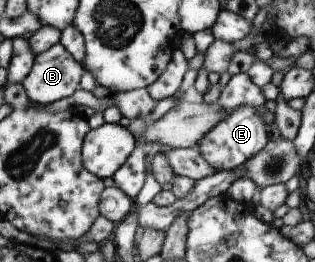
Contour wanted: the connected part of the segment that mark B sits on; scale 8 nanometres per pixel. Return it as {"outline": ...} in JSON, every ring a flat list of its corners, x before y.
{"outline":[[57,43,36,55,22,85,31,102,53,104,79,89,79,81,85,72,83,65,61,43]]}

